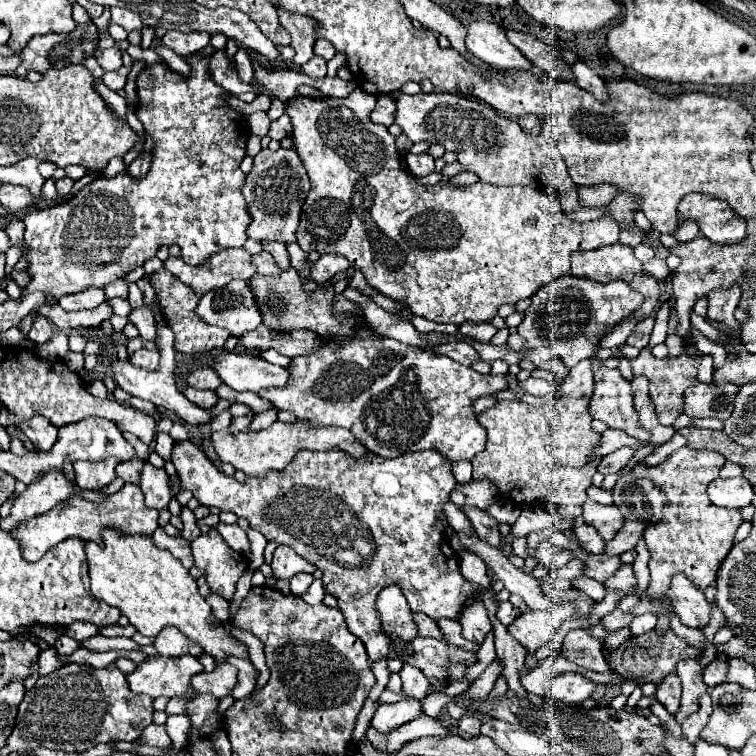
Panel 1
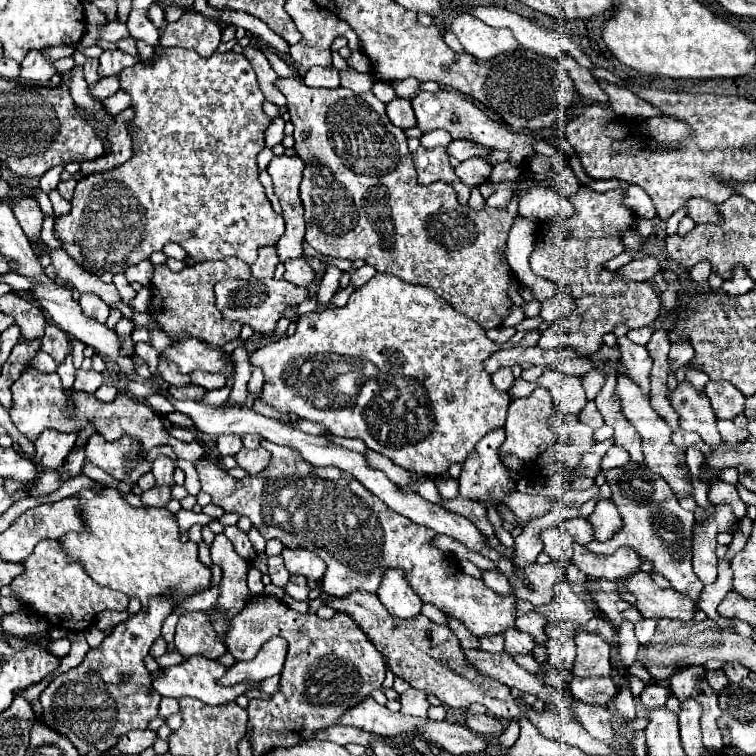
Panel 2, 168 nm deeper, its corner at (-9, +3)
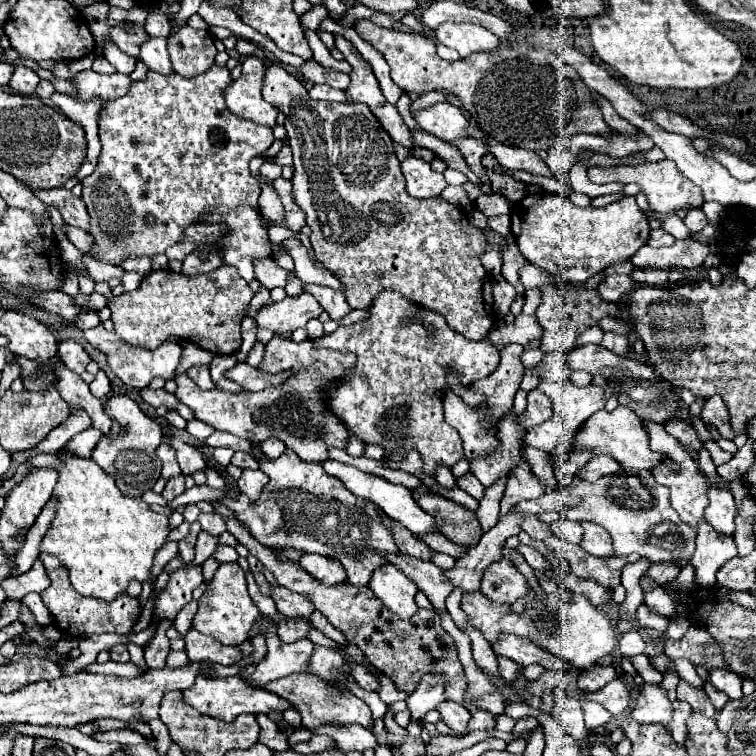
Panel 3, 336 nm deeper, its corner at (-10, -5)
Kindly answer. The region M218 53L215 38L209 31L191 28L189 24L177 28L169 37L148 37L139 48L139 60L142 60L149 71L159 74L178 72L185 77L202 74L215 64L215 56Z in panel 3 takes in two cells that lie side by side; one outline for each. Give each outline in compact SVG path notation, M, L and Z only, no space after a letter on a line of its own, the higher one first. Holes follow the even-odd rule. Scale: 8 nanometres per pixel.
M187 23L169 34L167 51L173 71L185 77L209 70L218 53L209 31L191 28Z
M152 36L142 42L139 60L148 66L149 71L159 74L169 74L173 71L167 51L167 38L164 37Z

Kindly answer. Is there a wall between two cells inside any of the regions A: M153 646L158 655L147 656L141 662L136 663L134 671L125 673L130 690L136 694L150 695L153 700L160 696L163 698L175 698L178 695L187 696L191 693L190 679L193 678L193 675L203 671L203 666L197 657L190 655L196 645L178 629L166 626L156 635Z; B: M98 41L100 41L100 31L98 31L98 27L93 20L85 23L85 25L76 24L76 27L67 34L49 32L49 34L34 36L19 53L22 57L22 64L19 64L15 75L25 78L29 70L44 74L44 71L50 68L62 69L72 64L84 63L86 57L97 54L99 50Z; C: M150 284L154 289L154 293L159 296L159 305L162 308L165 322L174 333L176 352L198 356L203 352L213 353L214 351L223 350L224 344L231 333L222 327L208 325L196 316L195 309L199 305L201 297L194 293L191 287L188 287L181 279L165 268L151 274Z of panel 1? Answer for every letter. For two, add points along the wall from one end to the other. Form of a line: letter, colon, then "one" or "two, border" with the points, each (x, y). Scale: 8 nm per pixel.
A: two, border (189, 654), (175, 656), (158, 655)
B: one
C: one

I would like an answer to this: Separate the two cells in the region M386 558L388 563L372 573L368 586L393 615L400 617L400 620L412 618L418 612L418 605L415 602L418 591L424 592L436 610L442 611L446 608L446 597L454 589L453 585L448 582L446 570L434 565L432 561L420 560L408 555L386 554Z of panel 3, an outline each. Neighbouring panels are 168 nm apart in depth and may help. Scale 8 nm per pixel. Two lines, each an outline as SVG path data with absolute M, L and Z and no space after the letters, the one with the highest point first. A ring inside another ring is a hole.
M386 554L388 563L402 570L424 592L436 610L444 610L445 600L454 589L448 582L446 570L434 565L432 561L420 560L408 555Z
M383 564L372 573L368 586L381 603L384 603L384 607L400 617L400 620L408 620L418 612L415 602L417 585L396 566Z

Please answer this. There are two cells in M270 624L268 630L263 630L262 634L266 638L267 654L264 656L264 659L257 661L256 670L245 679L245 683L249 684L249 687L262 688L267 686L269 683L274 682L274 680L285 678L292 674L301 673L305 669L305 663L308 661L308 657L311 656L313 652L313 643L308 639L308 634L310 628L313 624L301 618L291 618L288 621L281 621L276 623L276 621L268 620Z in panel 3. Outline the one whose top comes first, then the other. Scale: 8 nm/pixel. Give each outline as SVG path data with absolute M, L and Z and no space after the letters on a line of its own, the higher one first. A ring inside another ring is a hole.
M291 618L277 623L277 634L281 642L292 643L303 638L308 639L313 624L301 618Z
M268 620L268 630L262 634L266 638L267 654L257 661L256 670L245 679L249 687L262 688L274 680L301 673L313 652L313 643L306 638L292 643L281 642L277 634L276 621Z

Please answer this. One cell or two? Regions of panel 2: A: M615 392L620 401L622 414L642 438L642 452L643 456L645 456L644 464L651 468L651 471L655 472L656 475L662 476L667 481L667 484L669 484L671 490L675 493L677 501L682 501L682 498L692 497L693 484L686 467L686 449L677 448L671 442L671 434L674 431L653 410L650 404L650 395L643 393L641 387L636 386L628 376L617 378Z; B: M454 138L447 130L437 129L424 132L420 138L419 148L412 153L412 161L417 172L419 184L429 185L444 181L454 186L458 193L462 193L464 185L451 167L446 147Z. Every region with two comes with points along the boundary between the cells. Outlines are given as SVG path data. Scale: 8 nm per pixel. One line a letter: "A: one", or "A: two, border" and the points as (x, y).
A: one
B: two, border (419, 145), (427, 148), (439, 145), (445, 147)

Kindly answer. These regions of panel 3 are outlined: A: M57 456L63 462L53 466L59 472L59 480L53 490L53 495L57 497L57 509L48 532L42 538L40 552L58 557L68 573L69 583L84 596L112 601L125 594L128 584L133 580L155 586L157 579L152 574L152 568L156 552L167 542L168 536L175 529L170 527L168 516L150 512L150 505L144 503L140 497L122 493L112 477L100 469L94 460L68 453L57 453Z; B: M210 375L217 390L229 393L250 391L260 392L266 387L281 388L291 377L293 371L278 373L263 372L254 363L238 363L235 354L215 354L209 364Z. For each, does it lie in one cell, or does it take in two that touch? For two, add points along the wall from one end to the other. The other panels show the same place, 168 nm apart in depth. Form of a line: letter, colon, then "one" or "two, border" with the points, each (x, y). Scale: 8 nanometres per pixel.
A: one
B: two, border (237, 363), (225, 375), (240, 383), (247, 390)

